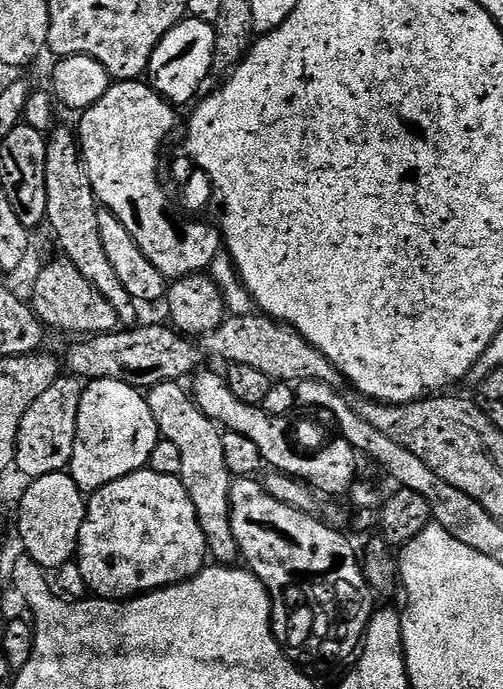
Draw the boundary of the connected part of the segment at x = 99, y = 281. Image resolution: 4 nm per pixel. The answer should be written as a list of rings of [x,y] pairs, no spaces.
[[[53,127],[47,137],[46,146],[46,214],[47,227],[52,227],[56,240],[60,243],[63,259],[69,260],[114,306],[117,321],[124,326],[136,326],[141,323],[140,312],[136,300],[126,294],[122,282],[118,282],[118,274],[114,274],[114,266],[110,266],[110,258],[106,258],[106,250],[102,246],[102,233],[98,230],[98,214],[102,210],[94,190],[90,186],[90,178],[84,169],[84,158],[80,154],[80,141],[77,133],[68,128]]]

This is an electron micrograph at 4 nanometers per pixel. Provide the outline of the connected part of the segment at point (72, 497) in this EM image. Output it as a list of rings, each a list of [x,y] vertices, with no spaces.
[[[67,471],[35,477],[18,501],[20,526],[18,533],[25,543],[27,559],[45,570],[58,570],[63,564],[73,563],[80,531],[84,521],[86,496]]]

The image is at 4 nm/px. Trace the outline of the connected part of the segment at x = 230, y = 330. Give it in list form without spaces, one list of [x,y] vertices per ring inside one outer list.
[[[229,315],[210,335],[203,337],[202,348],[209,357],[217,356],[224,360],[225,365],[241,364],[250,366],[253,370],[262,370],[262,374],[266,374],[273,382],[292,386],[301,380],[313,380],[325,383],[338,393],[343,393],[346,388],[342,373],[314,345],[306,342],[306,338],[298,334],[298,330],[294,330],[289,324],[273,320],[271,316]]]

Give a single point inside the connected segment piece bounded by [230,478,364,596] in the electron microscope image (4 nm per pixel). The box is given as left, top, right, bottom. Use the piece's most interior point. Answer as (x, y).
(280, 545)

